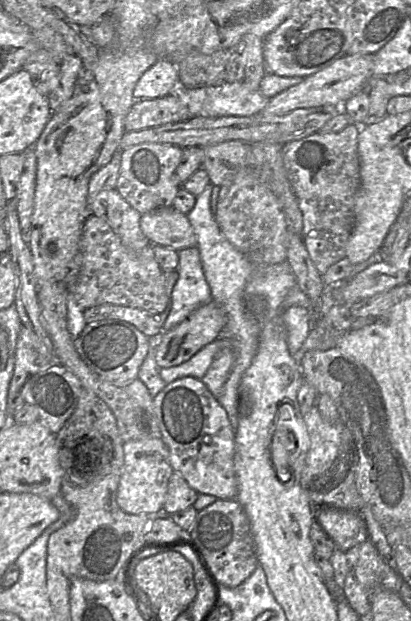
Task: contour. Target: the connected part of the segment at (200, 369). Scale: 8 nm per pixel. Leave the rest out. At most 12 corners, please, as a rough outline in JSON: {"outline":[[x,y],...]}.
{"outline":[[217,338],[182,364],[160,368],[167,384],[202,379],[215,356],[234,350],[233,338]]}

